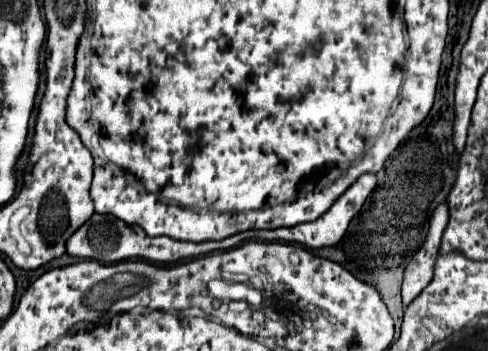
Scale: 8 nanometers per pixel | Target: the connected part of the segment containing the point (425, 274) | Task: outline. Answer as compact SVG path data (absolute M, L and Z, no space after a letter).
M442 201L430 219L430 229L426 235L424 245L418 249L418 253L412 257L404 271L404 281L402 281L402 301L408 305L414 297L420 295L420 291L432 281L432 271L434 263L438 257L438 245L442 239L442 233L448 223L448 201Z

